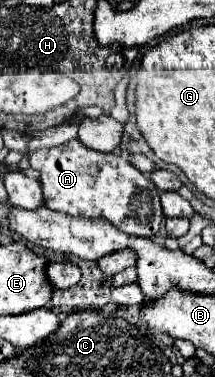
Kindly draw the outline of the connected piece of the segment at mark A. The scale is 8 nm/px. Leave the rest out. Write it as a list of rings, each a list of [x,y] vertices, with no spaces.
[[[79,139],[29,155],[33,169],[41,173],[41,189],[49,209],[75,217],[103,217],[119,231],[153,237],[163,221],[163,209],[155,183],[117,153],[91,151]]]

